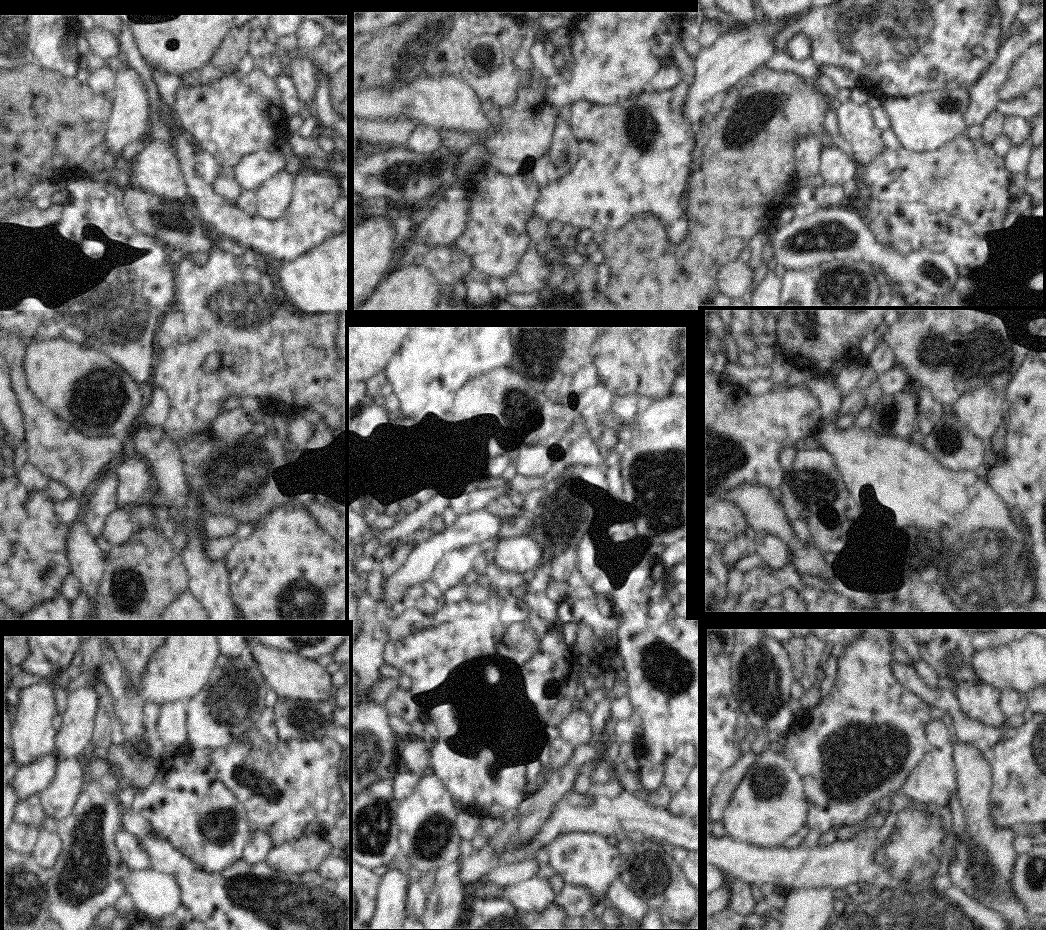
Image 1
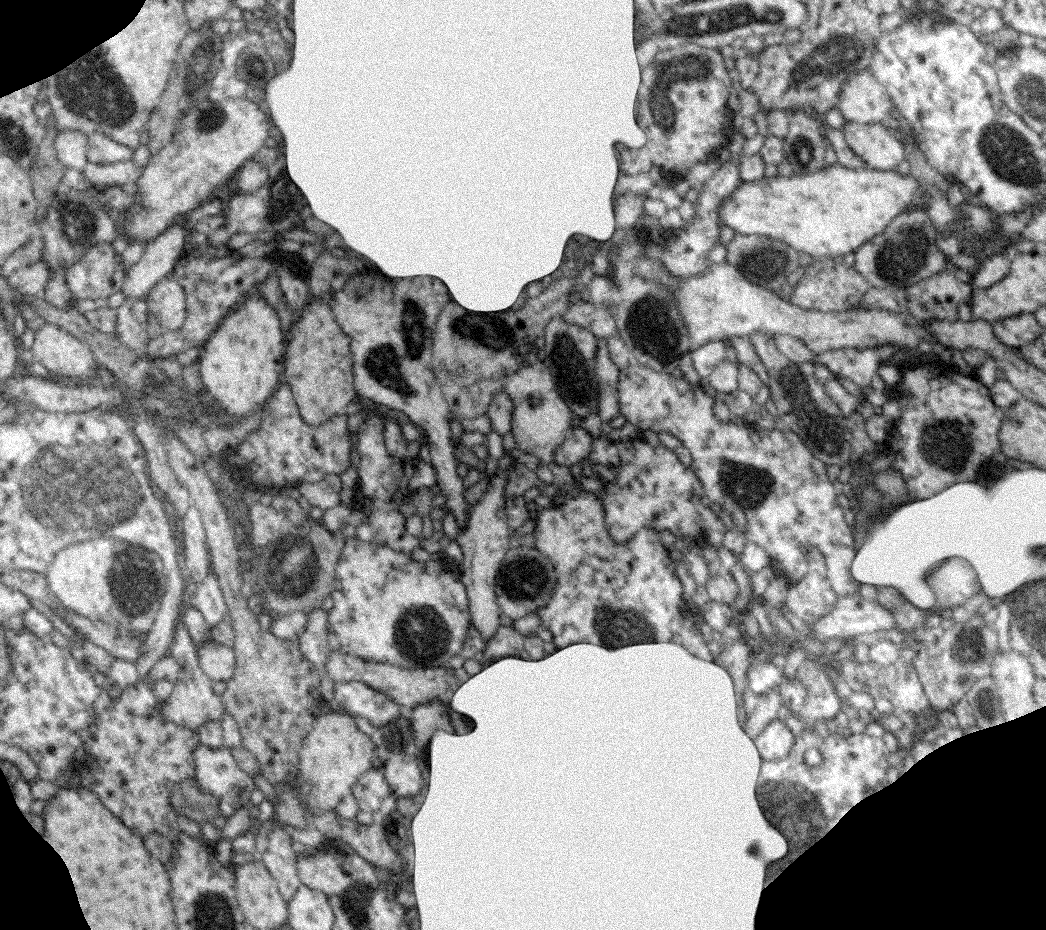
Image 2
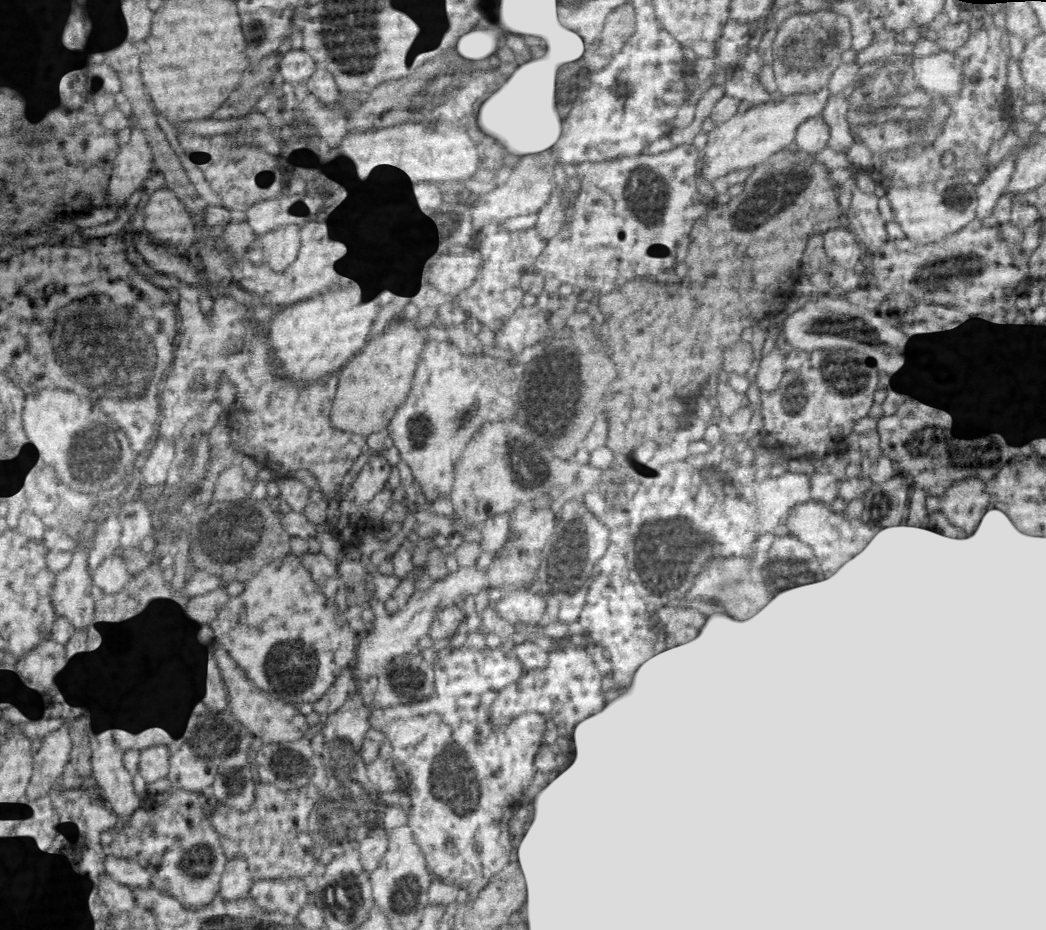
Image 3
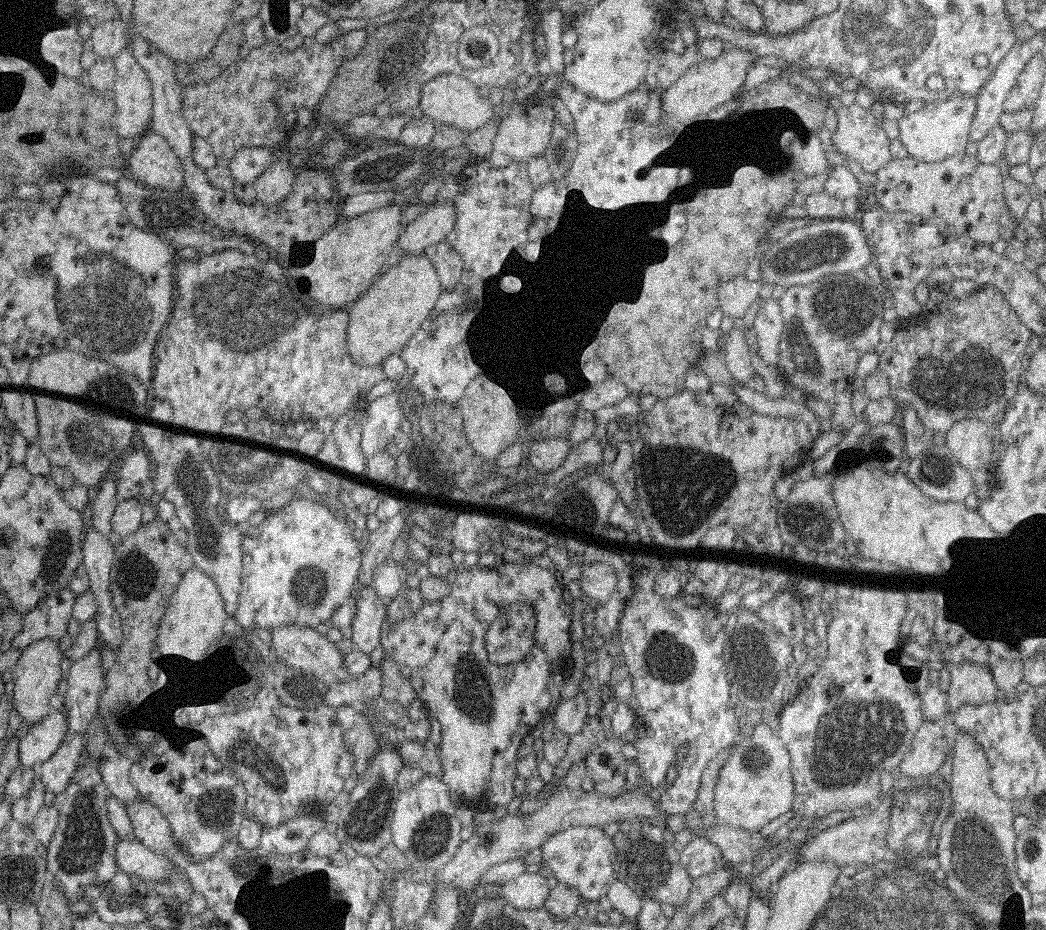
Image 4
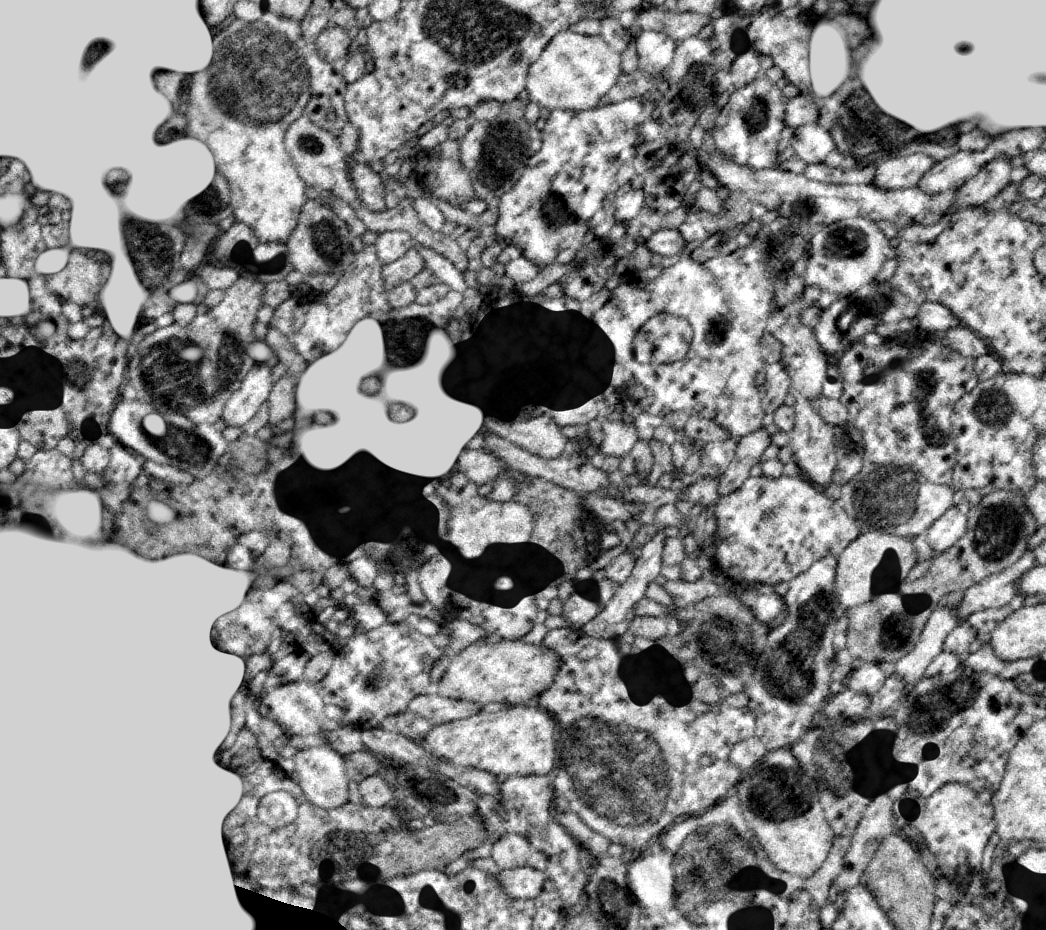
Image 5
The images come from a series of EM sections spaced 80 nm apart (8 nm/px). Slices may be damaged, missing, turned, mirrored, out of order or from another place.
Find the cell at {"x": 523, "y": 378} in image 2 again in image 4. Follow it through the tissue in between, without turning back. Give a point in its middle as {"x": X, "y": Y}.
{"x": 546, "y": 455}

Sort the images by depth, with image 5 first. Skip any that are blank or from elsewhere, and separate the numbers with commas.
5, 4, 1, 3, 2

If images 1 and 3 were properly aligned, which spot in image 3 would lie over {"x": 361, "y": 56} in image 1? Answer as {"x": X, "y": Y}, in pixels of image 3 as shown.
{"x": 367, "y": 108}

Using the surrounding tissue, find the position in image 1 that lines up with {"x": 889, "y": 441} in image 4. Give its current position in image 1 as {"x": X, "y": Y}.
{"x": 900, "y": 415}

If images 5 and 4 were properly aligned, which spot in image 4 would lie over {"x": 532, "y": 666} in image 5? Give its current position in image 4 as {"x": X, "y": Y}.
{"x": 380, "y": 328}

